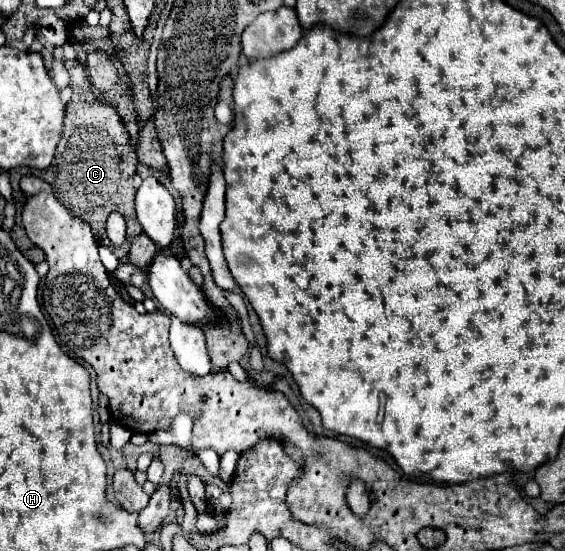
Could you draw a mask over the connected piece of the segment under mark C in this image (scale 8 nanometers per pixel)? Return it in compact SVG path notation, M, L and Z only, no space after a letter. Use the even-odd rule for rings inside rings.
M66 63L66 69L70 71L70 87L72 87L72 99L66 105L66 115L64 115L64 131L62 139L56 147L54 161L48 169L38 171L30 169L32 175L44 177L52 187L54 193L72 213L80 219L84 219L92 231L94 239L106 247L112 249L112 253L126 261L128 257L128 243L142 231L136 211L134 211L134 187L132 187L132 175L136 171L138 159L134 153L134 147L130 143L128 131L116 113L114 107L98 101L98 97L92 93L88 75L84 73L80 63ZM112 211L120 211L126 217L128 223L128 237L126 245L114 247L110 239L106 237L106 217Z

